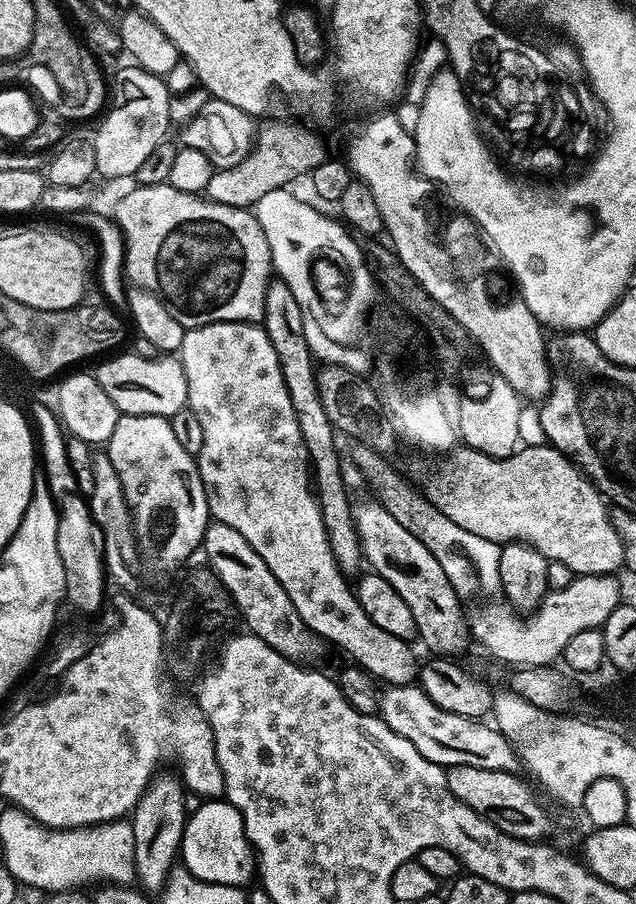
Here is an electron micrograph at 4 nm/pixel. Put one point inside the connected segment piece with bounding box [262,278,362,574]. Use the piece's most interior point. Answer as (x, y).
(282, 320)

